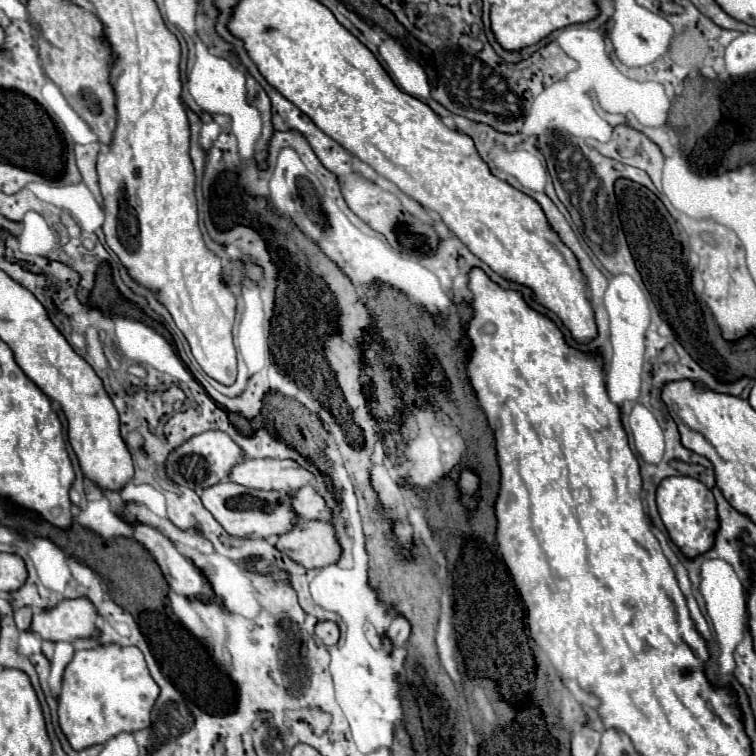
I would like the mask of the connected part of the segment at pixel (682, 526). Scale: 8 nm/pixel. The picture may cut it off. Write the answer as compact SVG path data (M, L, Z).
M684 475L668 477L660 483L656 491L656 503L672 541L680 547L684 557L696 557L710 549L710 541L714 541L714 529L718 529L718 521L714 521L714 517L718 515L714 495L704 483Z

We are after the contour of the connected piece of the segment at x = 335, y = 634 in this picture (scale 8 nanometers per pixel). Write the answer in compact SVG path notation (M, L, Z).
M320 621L314 631L316 639L324 645L334 645L340 639L340 627L334 621Z

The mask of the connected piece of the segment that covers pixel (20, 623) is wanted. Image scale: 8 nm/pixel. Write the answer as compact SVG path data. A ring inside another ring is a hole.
M24 607L24 609L18 609L14 613L14 621L16 621L16 627L20 631L28 631L30 629L30 623L32 623L32 609L30 607Z

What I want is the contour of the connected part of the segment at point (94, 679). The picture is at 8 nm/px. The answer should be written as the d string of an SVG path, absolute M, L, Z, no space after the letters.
M108 643L94 649L82 649L74 653L62 677L62 691L58 695L60 727L72 749L80 751L106 743L118 733L146 729L150 725L150 713L158 695L160 687L152 679L138 647Z

